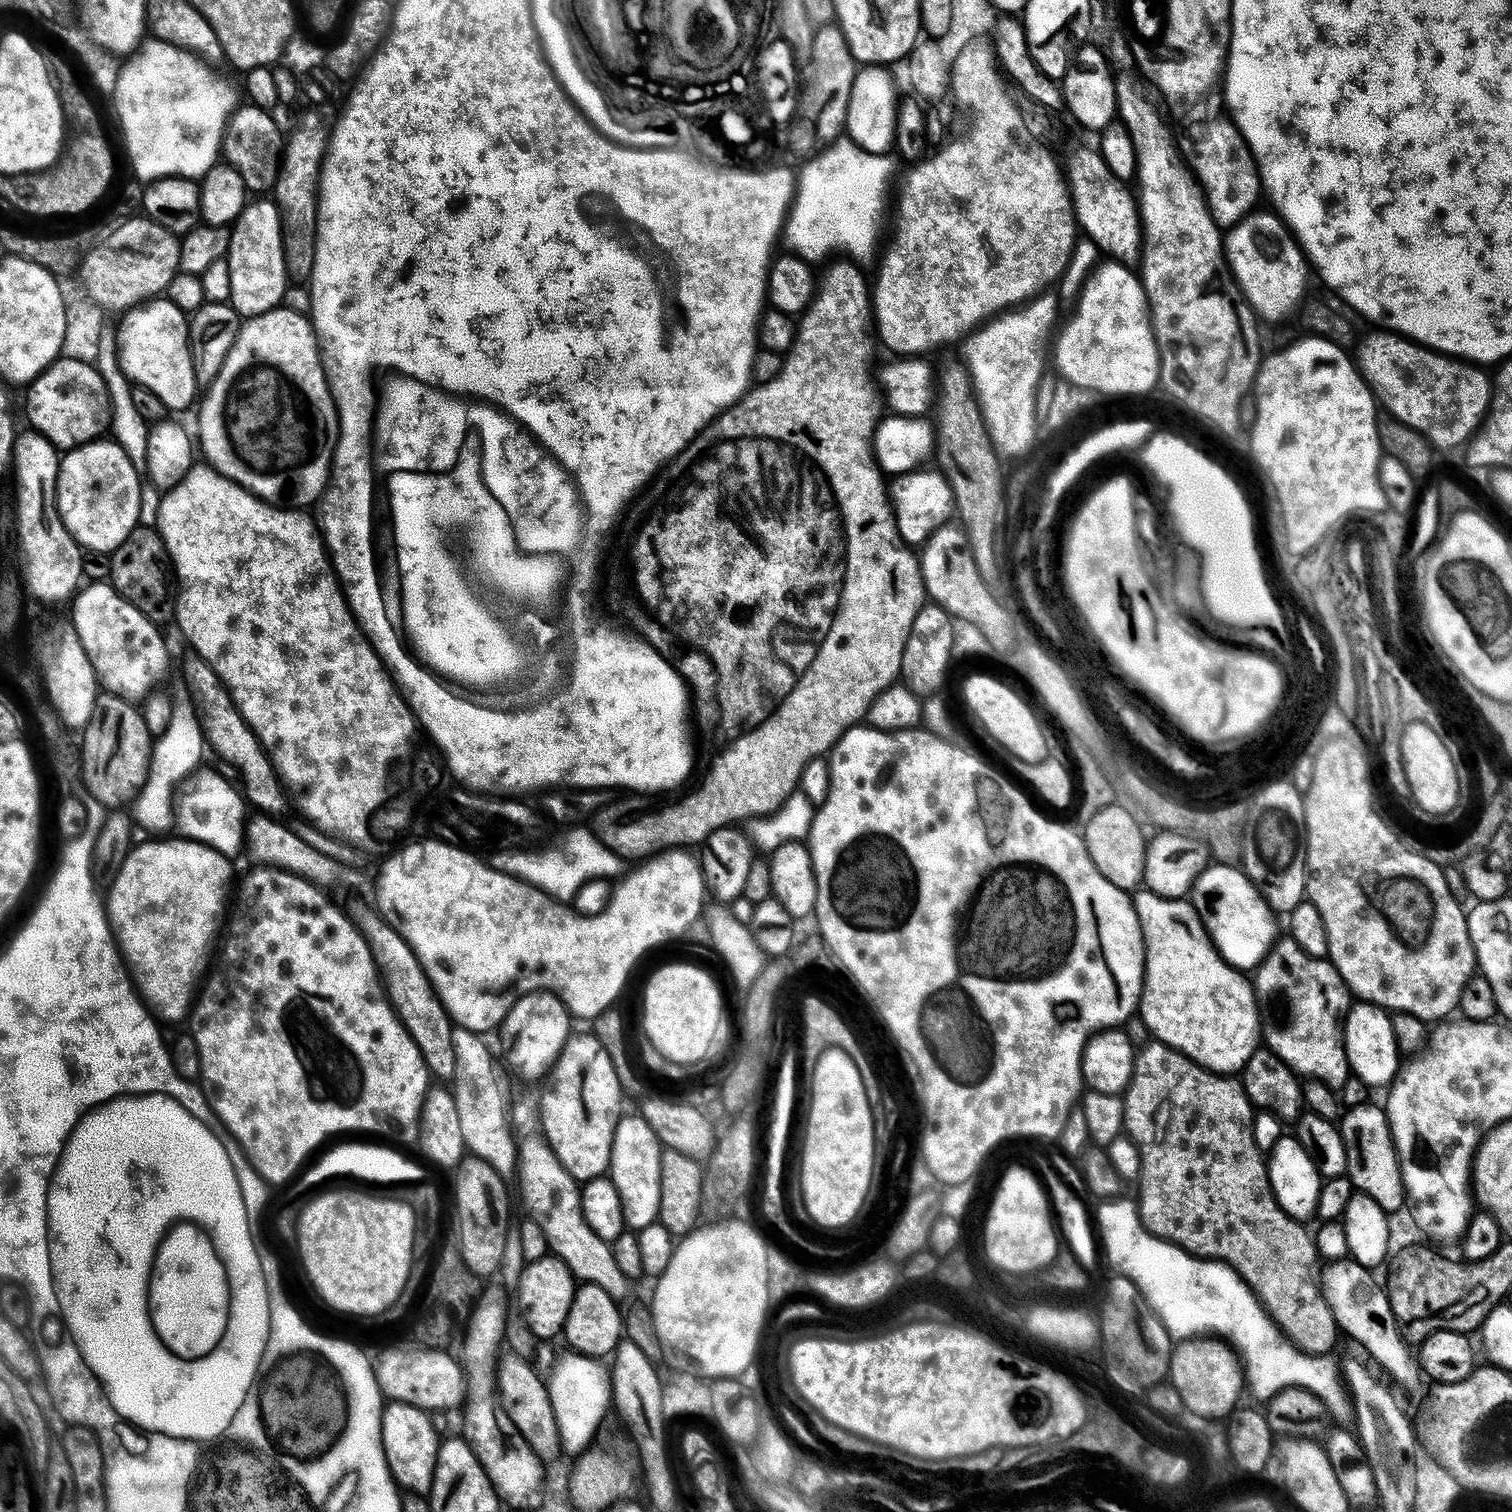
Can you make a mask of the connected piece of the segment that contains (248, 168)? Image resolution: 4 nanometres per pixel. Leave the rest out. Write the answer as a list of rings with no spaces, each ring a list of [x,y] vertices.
[[[255,106],[247,107],[241,107],[229,121],[229,128],[224,136],[222,156],[242,174],[249,193],[268,194],[275,189],[280,177],[280,170],[284,163],[286,136],[285,133],[280,133],[275,115],[271,111],[264,111]]]

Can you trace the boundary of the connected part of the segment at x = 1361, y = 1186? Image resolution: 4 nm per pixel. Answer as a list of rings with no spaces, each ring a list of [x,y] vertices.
[[[1372,1102],[1349,1107],[1343,1113],[1339,1129],[1344,1136],[1344,1145],[1348,1151],[1346,1176],[1347,1179],[1352,1179],[1355,1191],[1374,1198],[1374,1202],[1378,1202],[1378,1206],[1382,1206],[1382,1210],[1386,1213],[1395,1214],[1402,1211],[1404,1204],[1406,1205],[1404,1179],[1387,1111],[1383,1107],[1375,1108]]]

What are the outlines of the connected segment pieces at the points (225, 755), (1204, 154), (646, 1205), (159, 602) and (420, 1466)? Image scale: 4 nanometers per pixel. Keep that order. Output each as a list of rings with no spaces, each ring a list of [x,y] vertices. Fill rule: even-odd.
[[[189,651],[184,660],[184,680],[199,711],[199,719],[207,745],[230,766],[238,770],[246,782],[256,776],[260,762],[268,761],[267,752],[259,747],[255,732],[238,710],[228,688],[217,676],[217,672],[194,651]]]
[[[1221,120],[1214,124],[1214,127],[1206,132],[1206,139],[1198,146],[1198,156],[1192,165],[1193,171],[1203,188],[1208,208],[1212,218],[1222,230],[1231,230],[1237,224],[1241,224],[1246,217],[1253,215],[1257,211],[1260,196],[1262,200],[1262,181],[1260,179],[1260,167],[1256,165],[1254,154],[1250,153],[1245,156],[1241,162],[1232,160],[1232,152],[1236,152],[1236,148],[1232,148],[1232,140],[1228,140],[1228,128]],[[1216,160],[1228,160],[1228,164],[1224,164],[1224,168],[1220,168],[1220,164],[1216,164]]]
[[[625,1115],[621,1119],[614,1140],[610,1179],[618,1190],[620,1201],[624,1204],[624,1219],[629,1229],[649,1228],[651,1224],[659,1221],[664,1153],[665,1149],[656,1136],[656,1132],[643,1115]]]
[[[141,526],[130,534],[128,541],[111,553],[113,588],[126,598],[146,618],[150,618],[158,626],[176,624],[176,601],[178,599],[178,581],[174,571],[172,556],[168,553],[166,542],[155,527]]]
[[[392,1402],[384,1409],[384,1452],[388,1455],[388,1465],[392,1467],[392,1477],[401,1489],[408,1492],[431,1493],[432,1483],[436,1480],[442,1436],[436,1433],[432,1420],[424,1409],[409,1404]]]

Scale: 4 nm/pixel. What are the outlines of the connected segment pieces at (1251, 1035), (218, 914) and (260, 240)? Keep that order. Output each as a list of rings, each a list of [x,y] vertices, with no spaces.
[[[1140,890],[1135,893],[1134,903],[1136,913],[1142,926],[1144,935],[1144,994],[1138,1009],[1139,1019],[1144,1019],[1144,1024],[1153,1032],[1155,1039],[1161,1044],[1170,1046],[1178,1050],[1182,1055],[1190,1057],[1195,1064],[1200,1064],[1212,1072],[1218,1072],[1221,1076],[1232,1076],[1243,1073],[1244,1067],[1250,1062],[1250,1058],[1261,1047],[1260,1044],[1260,1004],[1256,1001],[1256,992],[1252,989],[1252,984],[1247,980],[1245,973],[1239,968],[1233,968],[1227,960],[1220,955],[1220,950],[1213,944],[1212,937],[1205,927],[1204,917],[1198,911],[1195,903],[1187,899],[1168,899],[1159,896],[1149,890]]]
[[[175,839],[164,840],[161,844],[144,844],[128,857],[124,856],[118,868],[120,873],[112,884],[112,893],[106,896],[106,911],[121,957],[136,991],[161,1021],[187,1021],[193,1015],[198,989],[212,956],[212,943],[220,932],[220,923],[228,908],[228,887],[232,884],[233,861],[229,857],[206,844]]]
[[[268,198],[249,203],[231,229],[232,245],[228,247],[228,288],[232,291],[230,303],[241,317],[261,316],[281,307],[290,287],[284,253],[284,227],[280,210]]]

